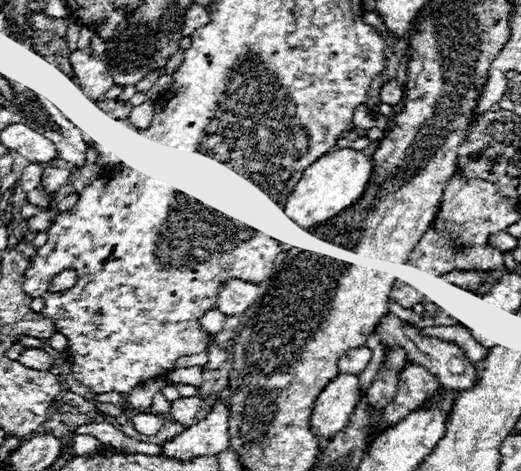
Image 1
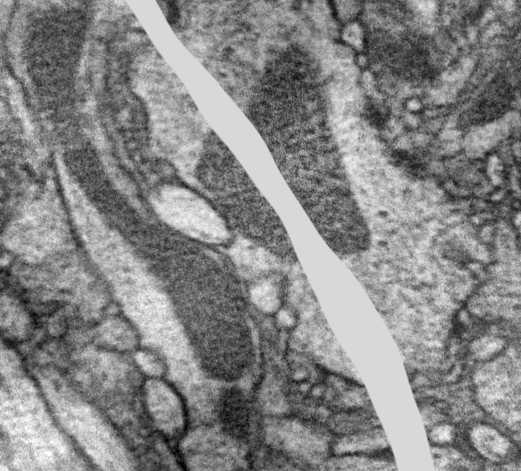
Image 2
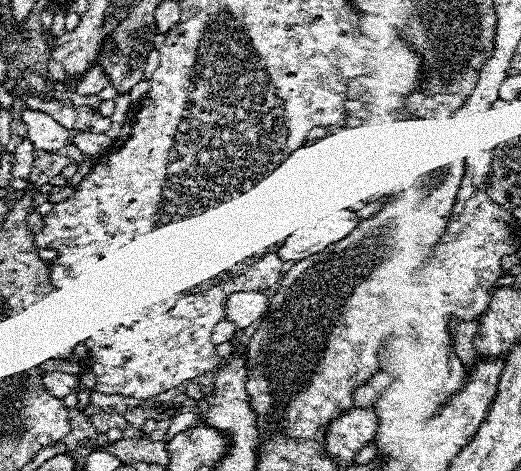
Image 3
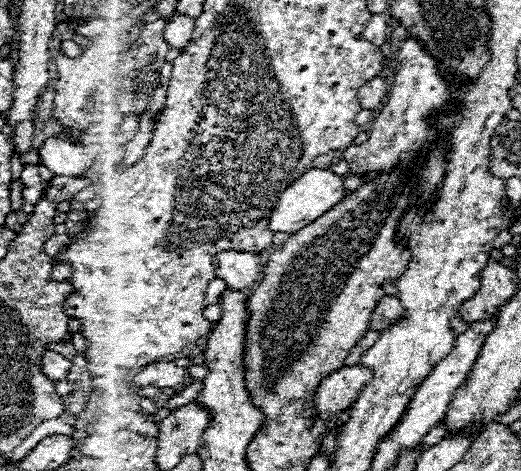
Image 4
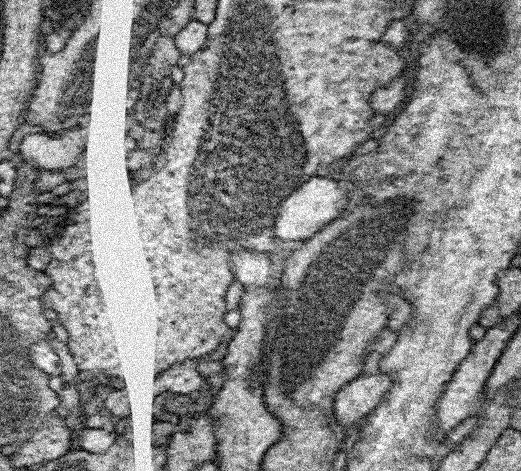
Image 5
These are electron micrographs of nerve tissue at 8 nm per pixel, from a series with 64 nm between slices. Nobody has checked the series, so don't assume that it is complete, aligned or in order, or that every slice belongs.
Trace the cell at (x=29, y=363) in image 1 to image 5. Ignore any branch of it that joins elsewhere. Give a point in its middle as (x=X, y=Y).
(x=47, y=358)

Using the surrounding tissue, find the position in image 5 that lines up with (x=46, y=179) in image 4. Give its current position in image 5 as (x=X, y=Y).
(x=22, y=173)

